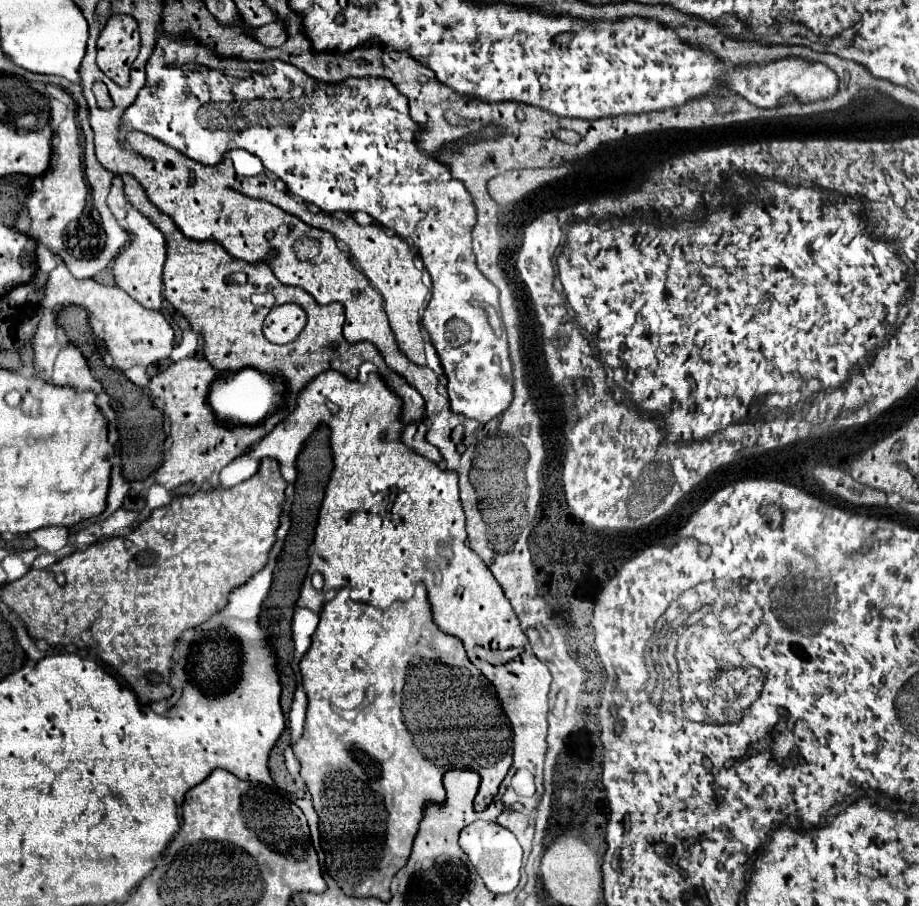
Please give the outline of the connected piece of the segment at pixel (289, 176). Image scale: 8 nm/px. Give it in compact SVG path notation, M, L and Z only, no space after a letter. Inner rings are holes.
M159 32L157 48L147 60L147 84L141 88L133 108L127 108L123 114L121 140L125 140L125 132L129 130L145 132L207 166L219 164L227 150L243 148L281 178L291 194L317 204L323 212L351 214L361 210L397 236L411 238L433 278L433 294L421 316L421 324L449 380L451 410L485 424L511 406L513 364L507 336L497 336L489 324L489 308L499 308L499 290L479 272L473 250L467 250L475 226L473 198L471 194L459 194L459 180L451 176L451 170L441 160L417 148L415 134L423 128L413 122L407 98L391 80L347 78L335 84L319 82L289 64L283 64L283 70L279 70L271 62L243 62L235 56L223 58L213 48L203 46L195 36L169 36Z

